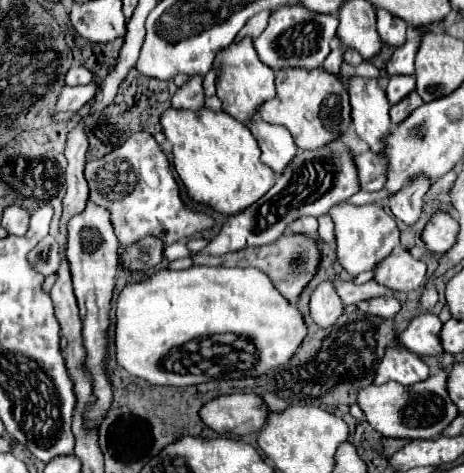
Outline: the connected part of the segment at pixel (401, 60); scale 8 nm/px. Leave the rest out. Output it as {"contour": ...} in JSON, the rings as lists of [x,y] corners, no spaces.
{"contour":[[[420,32],[418,38],[406,40],[406,44],[400,46],[392,54],[392,58],[390,58],[388,66],[386,66],[390,76],[394,76],[394,74],[408,74],[408,76],[412,76],[414,74],[414,58],[416,58],[416,52],[420,48],[420,38],[422,38],[422,32]]]}

